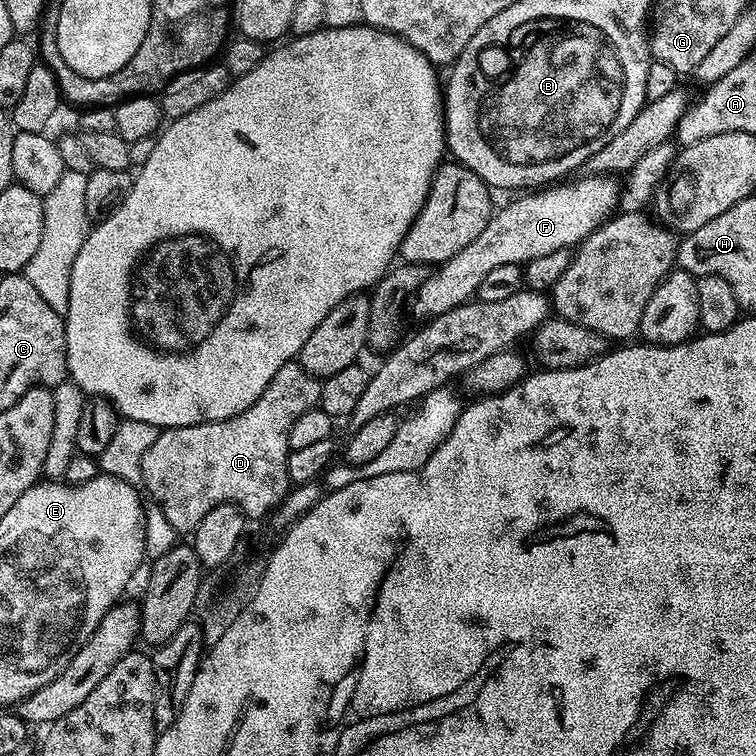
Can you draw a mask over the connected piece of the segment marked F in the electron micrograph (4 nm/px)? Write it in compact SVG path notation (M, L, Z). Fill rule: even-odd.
M584 174L581 177L581 180L569 179L521 195L524 196L521 200L510 201L501 212L500 209L493 211L482 234L464 250L441 263L416 289L414 301L425 312L425 317L441 316L459 304L469 303L476 296L482 278L486 278L494 266L523 266L541 254L579 245L591 232L595 232L617 211L622 188L620 184L615 184L612 176Z

